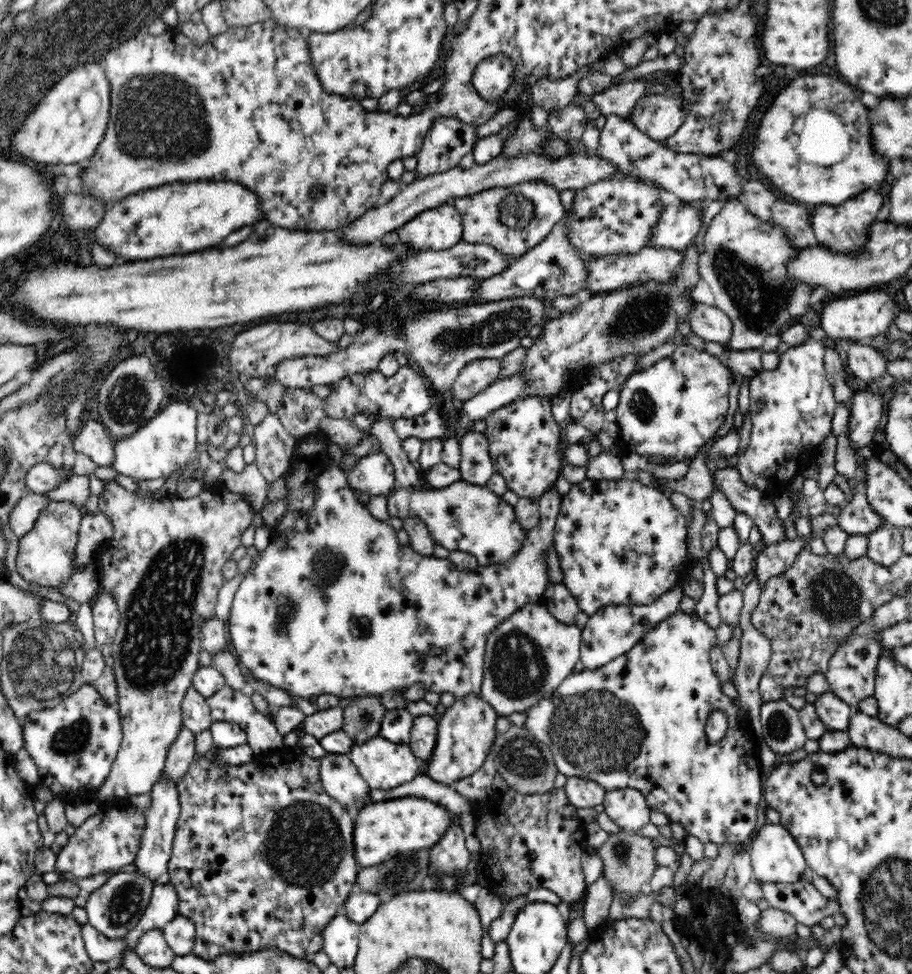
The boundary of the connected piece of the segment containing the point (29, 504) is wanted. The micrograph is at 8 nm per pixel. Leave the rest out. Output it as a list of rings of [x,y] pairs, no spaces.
[[[27,492],[20,500],[16,501],[15,507],[9,514],[9,527],[18,538],[22,538],[30,526],[36,520],[39,510],[46,506],[49,500],[41,494]]]

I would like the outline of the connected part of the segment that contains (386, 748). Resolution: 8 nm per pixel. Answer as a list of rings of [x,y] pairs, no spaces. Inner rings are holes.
[[[378,735],[354,744],[348,755],[370,788],[376,790],[394,790],[394,788],[414,780],[422,772],[421,761],[414,756],[408,743],[396,744],[394,741],[386,740]]]

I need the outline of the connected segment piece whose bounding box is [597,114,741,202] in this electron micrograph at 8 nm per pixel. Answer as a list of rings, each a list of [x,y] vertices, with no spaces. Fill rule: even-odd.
[[[612,114],[602,119],[600,147],[597,150],[600,157],[614,162],[621,172],[673,192],[682,201],[718,198],[725,202],[730,197],[739,198],[740,178],[730,162],[712,155],[678,154],[650,141],[624,117]]]

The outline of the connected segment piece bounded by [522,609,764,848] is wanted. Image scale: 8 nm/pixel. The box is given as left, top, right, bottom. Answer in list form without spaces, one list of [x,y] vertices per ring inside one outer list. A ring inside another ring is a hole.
[[[681,609],[673,616],[662,620],[653,630],[650,630],[643,637],[643,640],[635,648],[632,648],[627,655],[618,656],[618,658],[600,668],[592,670],[585,668],[579,672],[572,671],[549,695],[540,697],[528,707],[528,710],[522,712],[526,717],[524,718],[523,728],[538,742],[545,744],[549,748],[554,766],[557,768],[557,774],[562,774],[566,779],[575,776],[582,780],[591,780],[606,791],[635,788],[642,793],[650,807],[658,808],[664,812],[670,823],[682,826],[688,835],[701,840],[706,845],[733,844],[739,848],[750,841],[749,838],[752,836],[752,832],[756,830],[758,810],[764,804],[764,775],[762,775],[760,755],[755,752],[756,747],[754,747],[754,741],[752,741],[747,722],[741,722],[738,719],[735,706],[727,696],[722,694],[720,682],[712,671],[710,652],[717,646],[716,636],[715,630],[710,628],[704,620],[701,620],[701,617],[696,612],[687,614]],[[715,710],[724,713],[728,728],[726,728],[726,734],[718,743],[710,745],[706,741],[705,726],[708,718]]]

